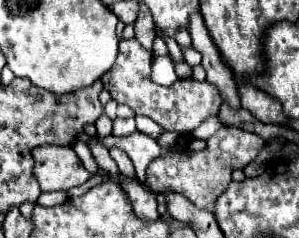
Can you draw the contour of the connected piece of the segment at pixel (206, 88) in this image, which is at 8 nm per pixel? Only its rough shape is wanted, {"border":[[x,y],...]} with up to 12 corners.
{"border":[[121,40],[101,82],[163,130],[191,134],[219,112],[219,90],[193,78],[159,86],[151,52]]}

